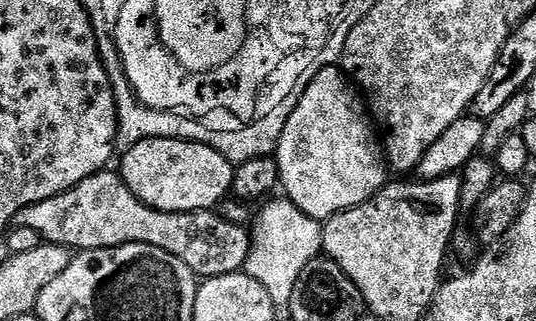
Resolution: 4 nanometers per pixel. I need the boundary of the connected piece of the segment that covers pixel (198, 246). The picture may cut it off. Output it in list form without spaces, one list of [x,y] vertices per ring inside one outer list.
[[[111,173],[94,174],[81,180],[81,184],[77,184],[49,200],[26,206],[19,213],[18,225],[41,227],[42,237],[48,243],[66,246],[75,252],[80,250],[111,250],[115,246],[124,246],[125,244],[149,244],[153,248],[161,248],[161,252],[169,252],[169,256],[177,256],[177,260],[181,260],[181,264],[185,264],[203,280],[237,273],[246,267],[247,257],[251,251],[251,236],[246,225],[230,223],[215,210],[165,212],[152,206],[146,206],[123,183],[123,179],[118,173]]]

